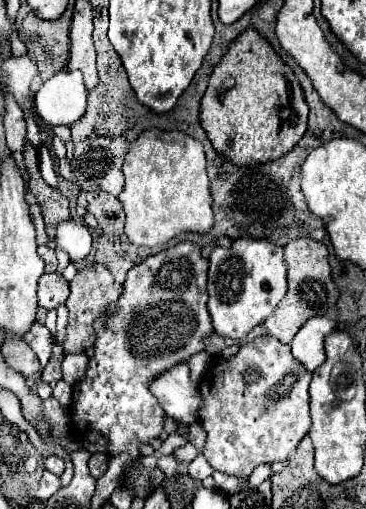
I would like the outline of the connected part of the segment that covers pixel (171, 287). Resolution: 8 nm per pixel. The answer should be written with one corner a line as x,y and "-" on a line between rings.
181,243
177,247
159,251
127,273
123,291
113,303
111,311
107,309
105,319
97,319
93,323
97,333
95,355
89,359
85,379
73,385
71,437
75,441
83,441
87,433
99,433
107,439
107,457
123,453
129,455
129,461
123,467
123,477
143,457
141,445
149,445
163,431
163,421
167,415
149,389
151,381
161,373
187,363
195,353
205,351
205,337
213,335
213,325
207,311
207,267
209,263
203,259
201,249
191,243

